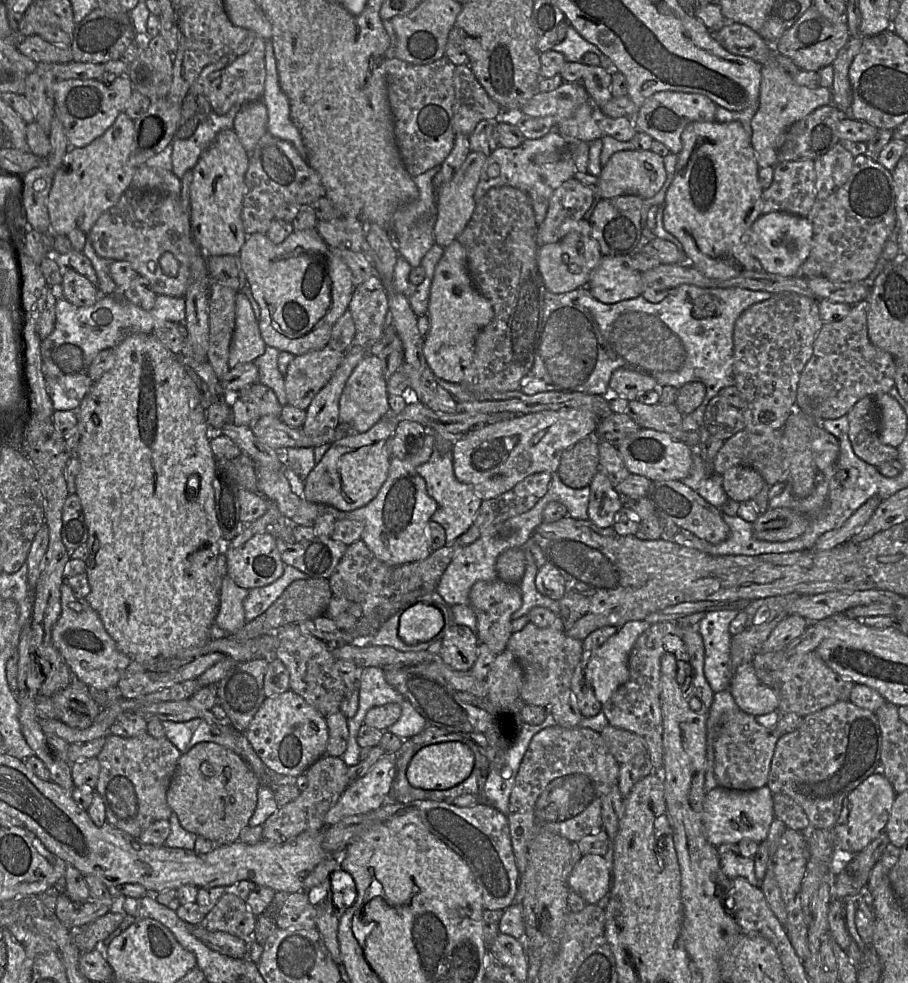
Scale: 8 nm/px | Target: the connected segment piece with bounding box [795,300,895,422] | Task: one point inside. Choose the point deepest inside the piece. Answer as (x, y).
(845, 366)

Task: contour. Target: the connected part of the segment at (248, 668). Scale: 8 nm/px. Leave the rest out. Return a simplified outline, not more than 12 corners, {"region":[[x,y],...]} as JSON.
{"region":[[269,660],[237,664],[217,704],[245,733],[263,701]]}

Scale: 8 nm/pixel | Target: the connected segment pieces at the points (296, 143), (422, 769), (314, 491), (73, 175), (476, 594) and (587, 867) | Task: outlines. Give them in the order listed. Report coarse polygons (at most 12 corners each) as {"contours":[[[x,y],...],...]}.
{"contours":[[[271,39],[266,41],[262,100],[268,132],[291,143],[305,159],[301,133],[279,85]],[[458,741],[426,746],[406,777],[446,790],[467,779],[474,755]],[[382,418],[332,443],[300,484],[340,511],[372,501],[388,476]],[[134,120],[70,147],[47,199],[51,231],[88,235],[131,187]],[[476,582],[469,606],[476,635],[495,654],[512,634],[519,585]],[[583,855],[568,883],[588,904],[609,889],[603,856]]]}

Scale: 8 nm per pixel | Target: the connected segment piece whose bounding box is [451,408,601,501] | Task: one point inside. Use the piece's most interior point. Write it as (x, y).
(493, 459)

